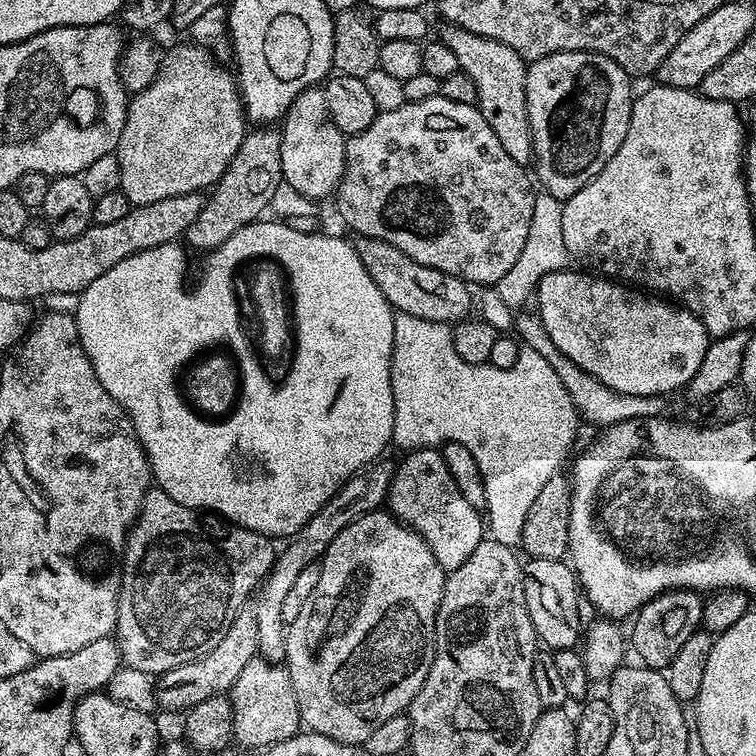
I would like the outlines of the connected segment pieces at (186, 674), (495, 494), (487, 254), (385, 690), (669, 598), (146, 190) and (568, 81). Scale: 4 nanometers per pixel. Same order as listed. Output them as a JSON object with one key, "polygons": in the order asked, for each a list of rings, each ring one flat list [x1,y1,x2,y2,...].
{"polygons":[[[242,610,234,618,222,642,214,646,214,650,210,650,199,660,192,660,169,672,159,673,156,680,156,703,161,709,165,708,168,712,179,712,180,714,212,695,228,694,234,686,235,679,245,669,245,665,257,656,258,622,256,614,252,610]],[[405,312,394,322,392,351,392,389,394,390,394,430,392,444,403,450,439,449,450,442,462,442,482,470,486,486,486,528,491,539,515,549,526,526,526,514,534,506,542,486,561,471,569,459,568,447,576,440,578,413,570,394,555,373,554,366,537,350,521,347,518,360,509,369,496,369,490,363,471,364,458,358,454,350,452,328,447,324,414,318]],[[436,95,436,96,434,96,434,97,430,97,430,98,426,98,426,100,425,100,425,101,414,101,414,102,412,102,412,103,407,103,407,102,406,102,406,103,404,103,404,104,403,104,403,105,402,105,402,106,398,106,398,110,386,110,386,111,385,111,385,112,377,112,377,113,376,113,376,117,375,117,375,118,374,118,374,122,370,122,370,126,366,126,366,130,362,130,362,134,358,134,358,135,357,135,357,136,349,136,349,137,347,137,347,144,346,144,346,146,345,146,345,170,344,170,344,173,343,173,343,174,342,174,342,176,341,176,341,180,340,180,340,184,339,184,339,185,337,185,337,187,336,187,336,189,335,189,335,193,334,193,334,201,335,201,335,200,336,200,336,208,337,208,337,210,338,210,338,211,340,211,340,216,341,216,341,218,342,218,342,219,344,219,344,220,345,220,345,222,346,222,346,223,348,223,348,224,349,224,349,226,350,226,350,227,352,227,352,228,353,228,353,230,354,230,354,231,353,231,353,233,355,233,355,235,356,235,356,236,368,236,368,237,369,237,369,238,378,238,378,239,379,239,379,240,385,240,385,241,386,241,386,242,390,242,390,246,398,246,398,250,402,250,402,254,410,254,410,258,414,258,414,262,422,262,422,266,430,266,430,267,431,267,431,268,433,268,433,269,434,269,434,270,442,270,442,271,443,271,443,272,445,272,445,273,446,273,446,274,450,274,450,275,451,275,451,276,457,276,457,278,458,278,458,279,460,279,460,280,463,280,463,281,464,281,464,283,465,283,465,284,467,284,467,285,469,285,469,286,475,286,475,284,488,284,488,286,495,286,495,284,496,284,496,283,497,283,497,282,499,282,499,279,500,279,500,278,502,278,502,276,503,276,503,275,506,275,506,274,507,274,507,271,508,271,508,270,510,270,510,268,511,268,511,266,512,266,512,265,513,265,513,264,514,264,514,263,516,263,516,261,517,261,517,260,518,260,518,256,519,256,519,254,521,254,521,252,522,252,522,248,523,248,523,247,524,247,524,245,525,245,525,243,526,243,526,236,527,236,527,235,528,235,528,233,529,233,529,231,530,231,530,220,531,220,531,219,532,219,532,217,533,217,533,213,534,213,534,202,535,202,535,201,536,201,536,197,537,197,537,193,536,193,536,192,535,192,535,191,533,191,533,192,532,192,532,184,533,184,533,181,532,181,532,180,531,180,531,179,530,179,530,176,529,176,529,180,530,180,530,181,528,181,528,176,527,176,527,174,526,174,526,173,524,173,524,172,527,172,527,171,526,171,526,168,525,168,525,165,522,165,522,164,519,164,519,163,518,163,518,162,514,162,514,158,510,158,510,154,506,154,506,150,505,150,505,148,503,148,503,147,502,147,502,142,498,142,498,138,497,138,497,137,496,137,496,136,495,136,495,135,494,135,494,130,490,130,490,122,486,122,486,118,482,118,482,114,481,114,481,113,480,113,480,110,479,110,479,107,477,107,477,105,476,105,476,104,463,104,463,103,462,103,462,102,450,102,450,98,446,98,446,97,445,97,445,96,442,96,442,95]],[[387,510,368,512,362,518,350,522,350,526,346,526,346,530,342,530,342,534,338,534,338,538,330,542,330,546,319,561,319,566,320,577,318,586,314,586,314,594,306,598,306,606,302,606,298,618,294,618,294,622,287,625,283,663,294,686,301,725,318,734,326,734,326,738,334,738,343,744,362,746,370,738,370,734,374,734,374,730,382,726,382,722,390,722,390,718,399,716,407,710,410,702,418,694,418,690,422,690,422,682,426,682,426,674,430,674,430,666,434,662,436,653,436,615,438,606,442,602,446,573,438,558,434,558,434,550,426,546,424,539]],[[675,588,655,596,650,602,640,607,630,628,630,648,640,655,639,663,653,670,666,670,678,650,689,640,694,633,701,631,702,610,704,609,704,596,692,592,689,588]],[[195,42,187,43,165,51,154,82,129,99,128,113,120,125,114,153,122,170,119,191,123,192,129,205,162,202,162,198,211,189,220,181,234,154,238,154,238,146,242,146,244,141,245,104,240,101,237,77,231,71,228,73,226,69,219,68,212,61,207,47]],[[555,52,527,65,526,102,532,131,532,159,539,187,565,201,614,158,632,113,633,81,610,58,597,52]]]}

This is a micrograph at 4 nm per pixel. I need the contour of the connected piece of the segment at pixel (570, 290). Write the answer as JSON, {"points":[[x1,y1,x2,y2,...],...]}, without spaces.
{"points":[[563,270,546,274,540,280,538,315,550,341,563,356,604,383,614,392,624,395,667,397,675,388,683,389,692,381,710,337,700,319,683,306,673,306,667,299,645,294,635,287,587,271]]}

